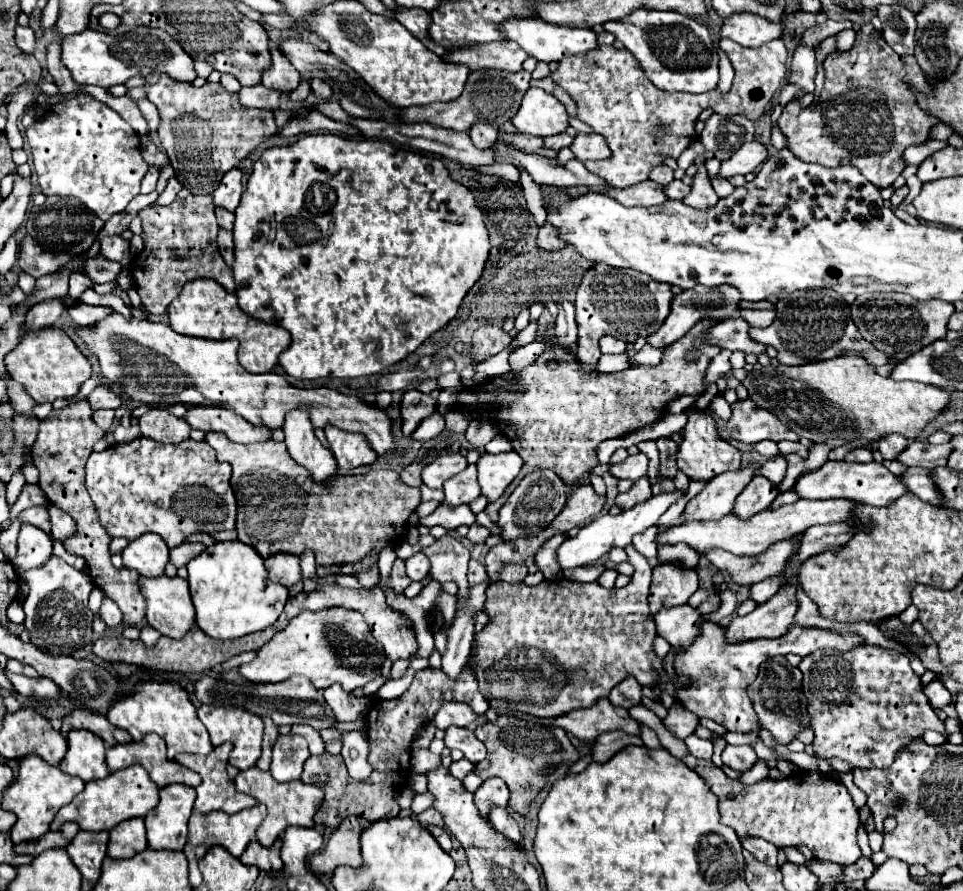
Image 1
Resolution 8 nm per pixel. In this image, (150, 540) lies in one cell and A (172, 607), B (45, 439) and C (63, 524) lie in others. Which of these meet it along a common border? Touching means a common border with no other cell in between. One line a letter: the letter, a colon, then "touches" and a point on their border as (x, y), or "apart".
A: touches (151, 577)
B: touches (132, 569)
C: apart

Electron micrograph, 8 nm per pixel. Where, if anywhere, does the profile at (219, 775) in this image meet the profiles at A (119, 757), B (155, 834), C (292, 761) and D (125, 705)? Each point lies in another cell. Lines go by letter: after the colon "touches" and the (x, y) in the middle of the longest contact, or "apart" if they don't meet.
A: touches (189, 769)
B: touches (195, 799)
C: apart
D: touches (193, 753)

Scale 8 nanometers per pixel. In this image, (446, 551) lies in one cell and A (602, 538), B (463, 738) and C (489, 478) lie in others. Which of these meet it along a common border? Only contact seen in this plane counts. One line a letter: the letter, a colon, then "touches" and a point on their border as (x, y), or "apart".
A: apart
B: apart
C: apart

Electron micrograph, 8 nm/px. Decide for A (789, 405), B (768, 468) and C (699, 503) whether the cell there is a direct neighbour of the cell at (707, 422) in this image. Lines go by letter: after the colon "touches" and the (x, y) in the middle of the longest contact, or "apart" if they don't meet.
A: apart
B: apart
C: touches (723, 473)

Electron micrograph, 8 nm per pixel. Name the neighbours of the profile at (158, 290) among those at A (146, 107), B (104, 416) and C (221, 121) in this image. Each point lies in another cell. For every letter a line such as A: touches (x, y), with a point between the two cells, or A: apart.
A: apart
B: apart
C: touches (201, 194)

